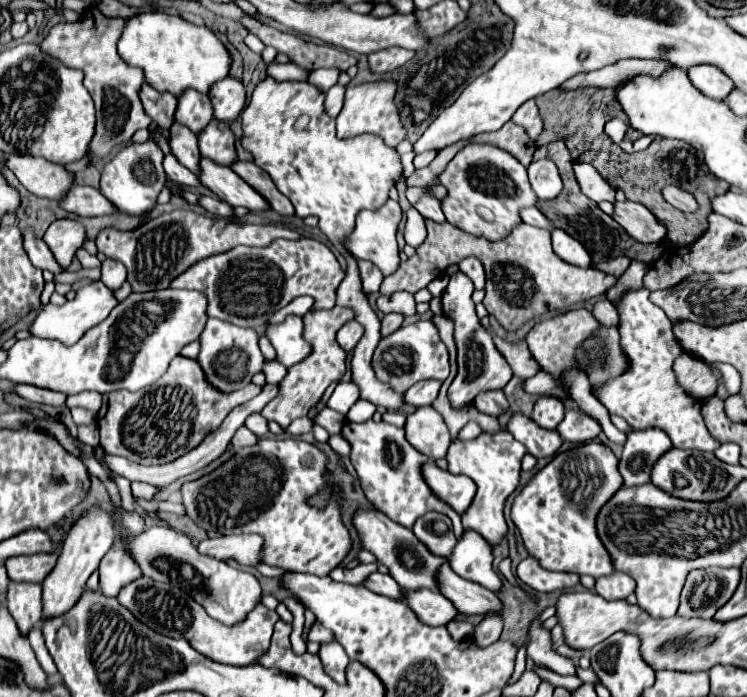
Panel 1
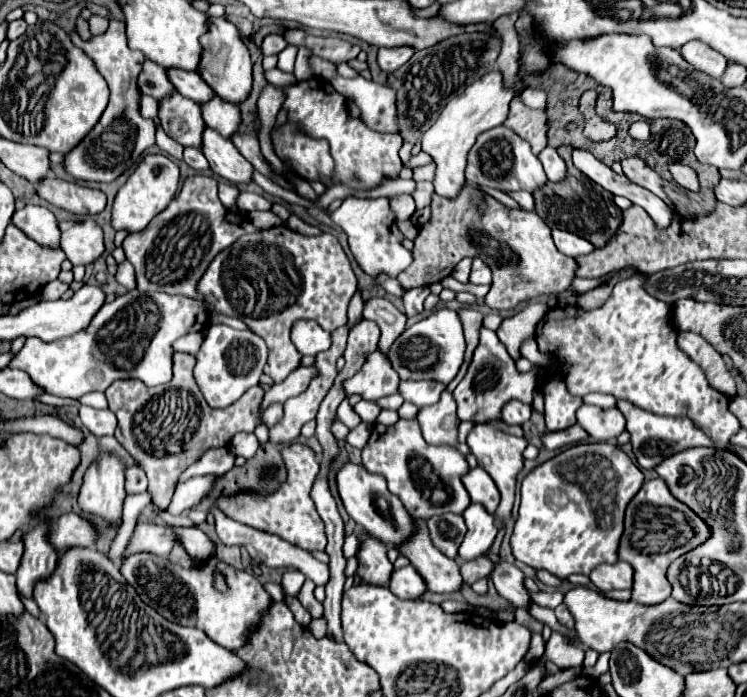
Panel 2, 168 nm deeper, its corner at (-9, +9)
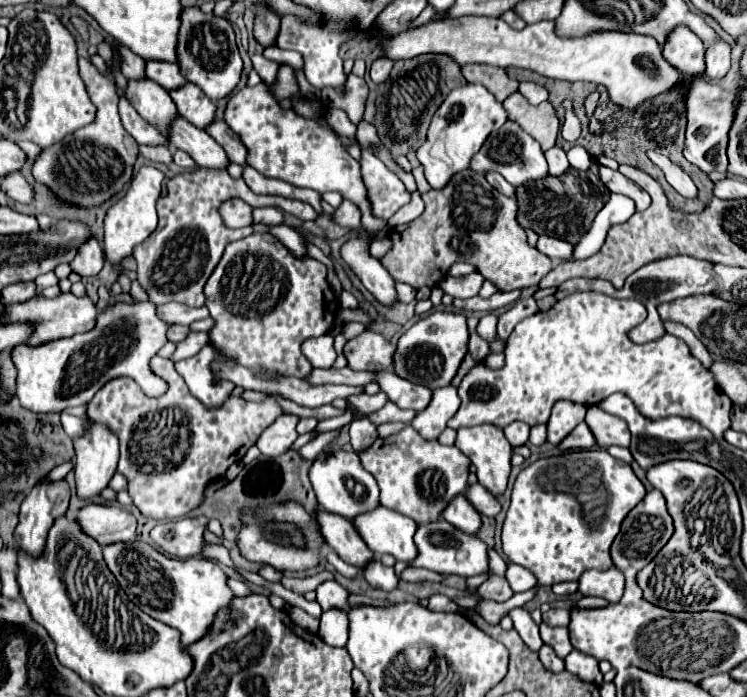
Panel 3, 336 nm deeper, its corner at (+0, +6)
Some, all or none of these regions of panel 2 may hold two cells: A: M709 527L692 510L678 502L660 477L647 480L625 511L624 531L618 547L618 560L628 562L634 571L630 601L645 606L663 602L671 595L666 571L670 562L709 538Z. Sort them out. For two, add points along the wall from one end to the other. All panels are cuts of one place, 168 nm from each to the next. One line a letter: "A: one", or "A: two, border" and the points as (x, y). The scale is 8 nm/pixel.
A: one

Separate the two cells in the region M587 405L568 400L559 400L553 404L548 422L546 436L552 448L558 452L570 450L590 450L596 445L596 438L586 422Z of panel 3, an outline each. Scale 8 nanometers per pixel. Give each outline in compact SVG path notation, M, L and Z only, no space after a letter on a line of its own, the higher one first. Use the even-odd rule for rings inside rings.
M559 400L553 404L548 422L546 436L552 448L557 447L576 425L583 423L587 405L568 400Z
M586 422L576 425L574 430L564 437L564 440L555 447L558 452L567 452L570 450L590 450L596 445L596 438Z

